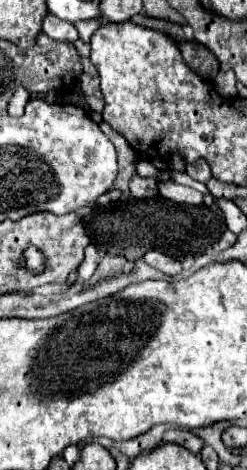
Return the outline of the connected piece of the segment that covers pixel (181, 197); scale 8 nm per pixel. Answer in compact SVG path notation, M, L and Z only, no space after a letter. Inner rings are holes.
M164 182L158 184L158 192L162 198L172 200L176 204L202 204L202 194L190 186L182 186L176 182Z

